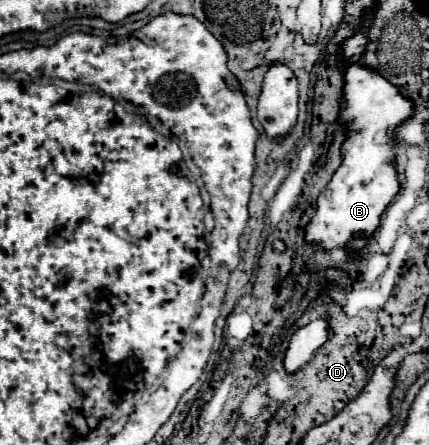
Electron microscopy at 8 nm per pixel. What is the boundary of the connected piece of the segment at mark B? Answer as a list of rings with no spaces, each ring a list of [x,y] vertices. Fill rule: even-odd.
[[[340,147],[342,165],[332,175],[330,183],[318,197],[314,217],[304,229],[306,243],[314,243],[326,251],[342,249],[350,253],[348,245],[356,235],[370,239],[380,223],[380,215],[400,191],[400,179],[396,171],[394,147]]]

